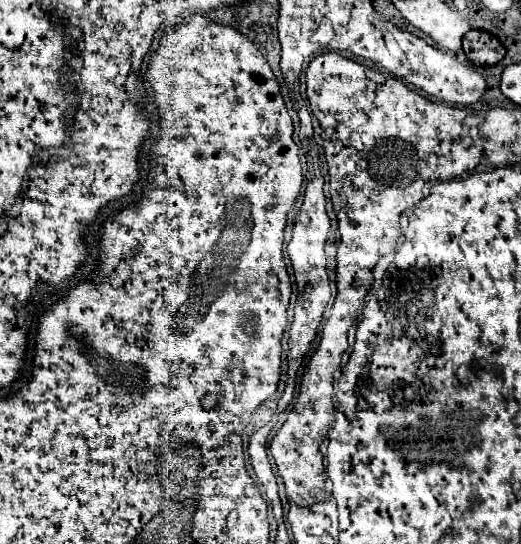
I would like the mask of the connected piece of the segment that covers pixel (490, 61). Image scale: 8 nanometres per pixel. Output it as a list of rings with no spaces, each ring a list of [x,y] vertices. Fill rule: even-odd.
[[[469,31],[463,37],[463,51],[467,59],[477,67],[495,65],[505,57],[505,45],[499,43],[491,33],[487,31]]]

